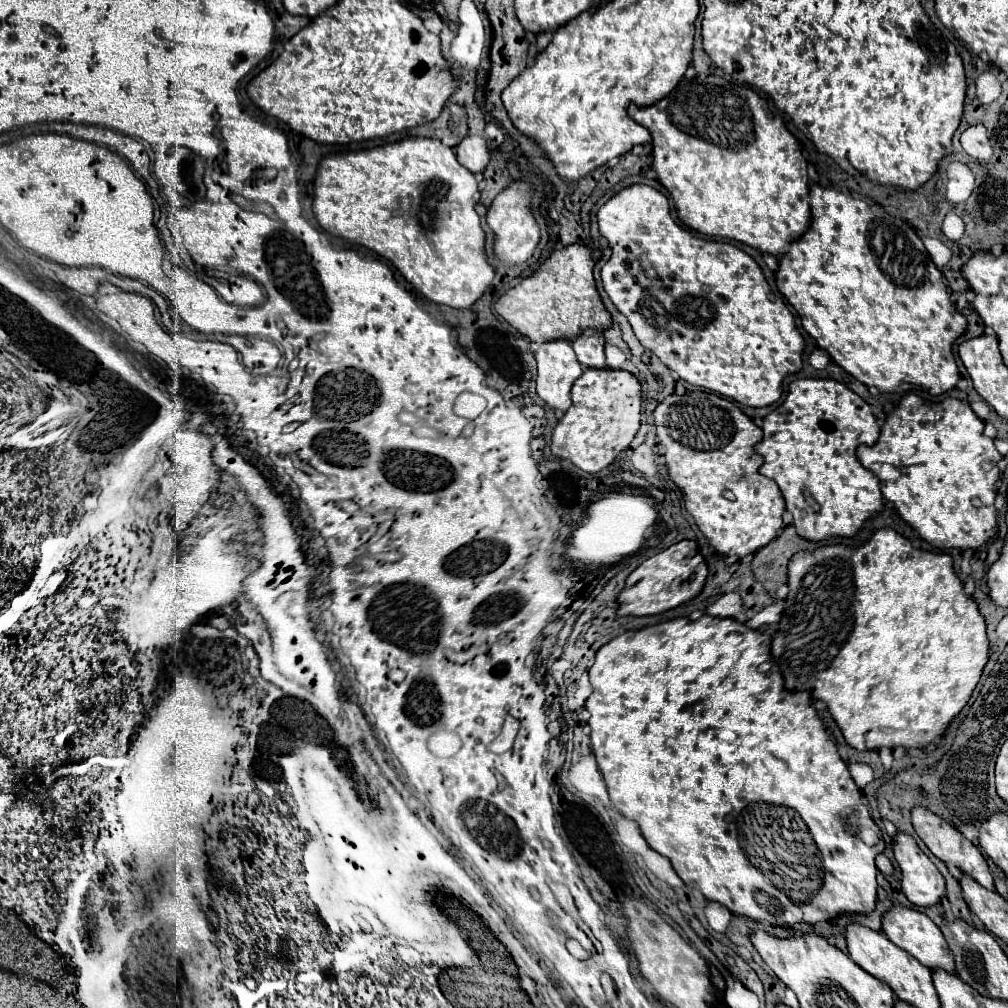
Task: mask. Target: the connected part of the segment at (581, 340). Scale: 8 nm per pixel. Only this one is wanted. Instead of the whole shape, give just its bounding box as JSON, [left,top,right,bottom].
[571,330,605,368]

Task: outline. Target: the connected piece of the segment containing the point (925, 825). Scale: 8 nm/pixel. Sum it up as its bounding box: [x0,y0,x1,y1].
[911,808,995,890]

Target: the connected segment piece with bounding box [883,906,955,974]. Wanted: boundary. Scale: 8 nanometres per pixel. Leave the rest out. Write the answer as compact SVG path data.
M893 906L883 916L883 932L895 946L899 946L901 950L909 952L923 966L927 966L931 970L941 968L941 970L945 970L949 974L955 974L955 956L953 956L951 948L947 946L941 930L935 926L935 922L929 916L925 916L923 912L911 910L911 908L905 908L905 906Z

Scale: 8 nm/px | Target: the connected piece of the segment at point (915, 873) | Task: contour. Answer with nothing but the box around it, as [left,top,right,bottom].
[893,832,945,908]

